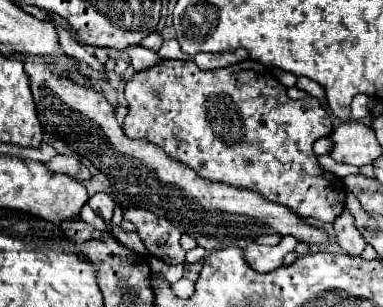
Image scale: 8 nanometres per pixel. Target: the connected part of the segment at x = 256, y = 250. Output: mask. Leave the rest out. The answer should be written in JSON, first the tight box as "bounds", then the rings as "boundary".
{"bounds":[243,236,297,272],"boundary":[[[283,236],[277,246],[261,246],[251,242],[243,250],[245,250],[245,260],[249,262],[249,266],[261,272],[269,272],[279,268],[283,264],[285,254],[295,250],[295,246],[297,246],[297,240],[293,236]]]}

